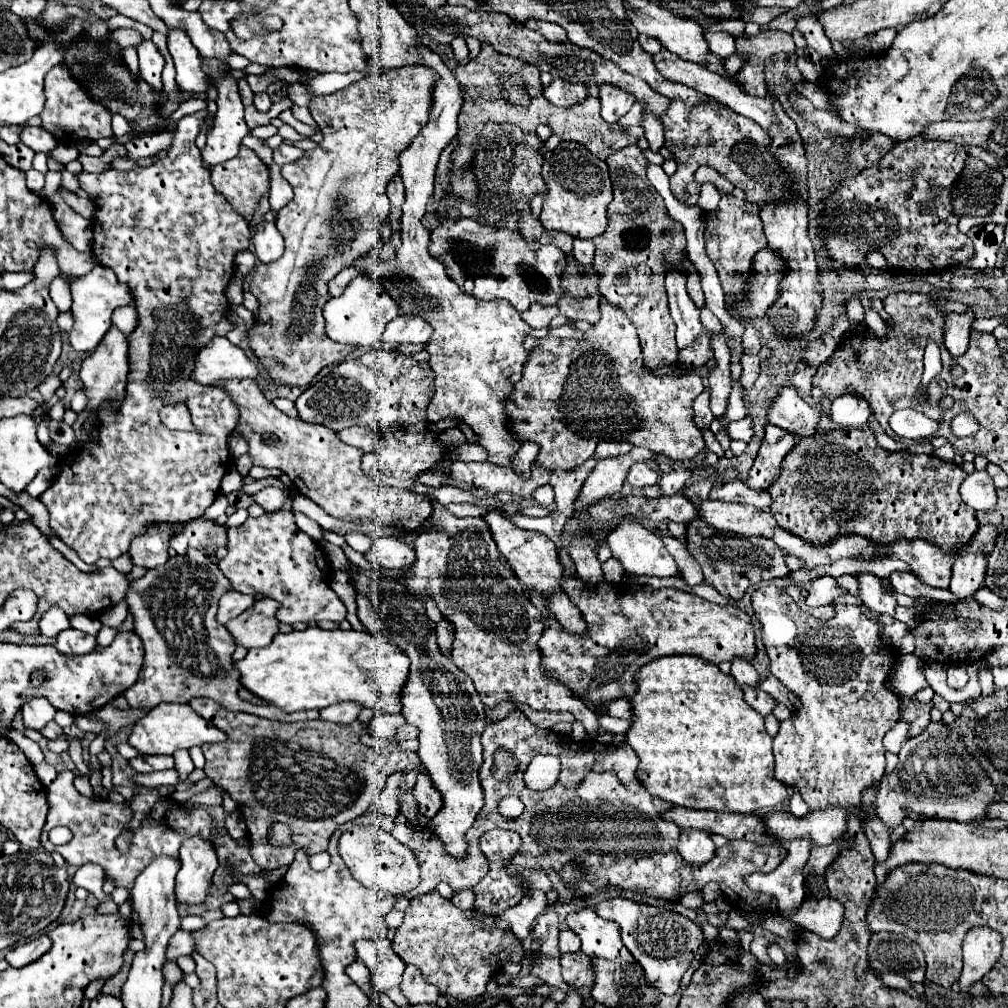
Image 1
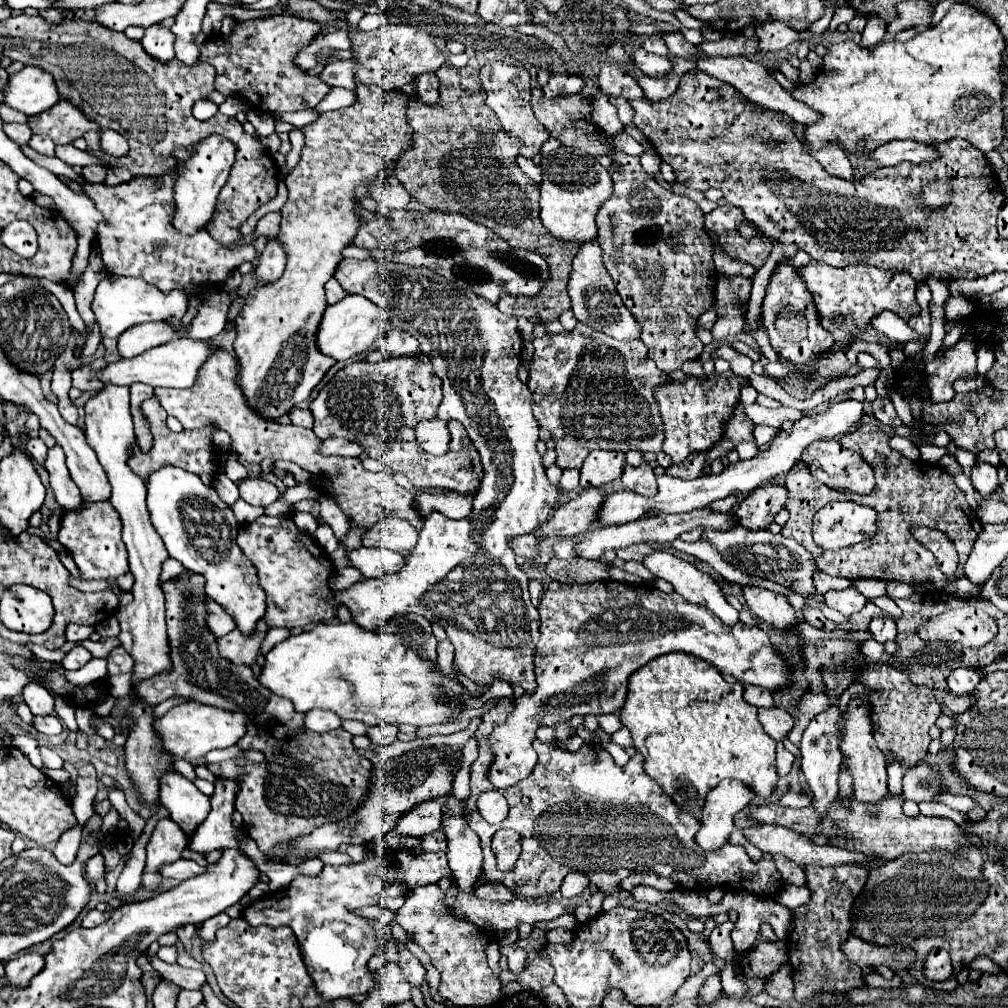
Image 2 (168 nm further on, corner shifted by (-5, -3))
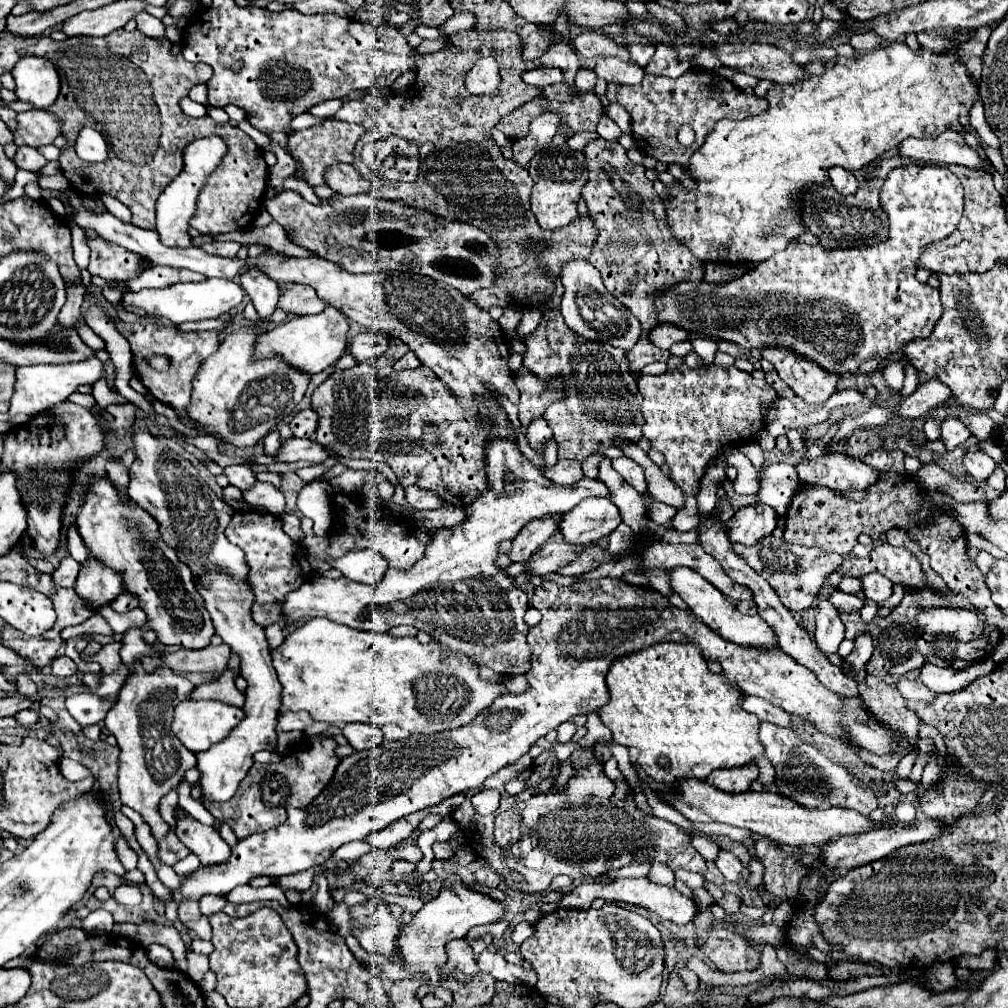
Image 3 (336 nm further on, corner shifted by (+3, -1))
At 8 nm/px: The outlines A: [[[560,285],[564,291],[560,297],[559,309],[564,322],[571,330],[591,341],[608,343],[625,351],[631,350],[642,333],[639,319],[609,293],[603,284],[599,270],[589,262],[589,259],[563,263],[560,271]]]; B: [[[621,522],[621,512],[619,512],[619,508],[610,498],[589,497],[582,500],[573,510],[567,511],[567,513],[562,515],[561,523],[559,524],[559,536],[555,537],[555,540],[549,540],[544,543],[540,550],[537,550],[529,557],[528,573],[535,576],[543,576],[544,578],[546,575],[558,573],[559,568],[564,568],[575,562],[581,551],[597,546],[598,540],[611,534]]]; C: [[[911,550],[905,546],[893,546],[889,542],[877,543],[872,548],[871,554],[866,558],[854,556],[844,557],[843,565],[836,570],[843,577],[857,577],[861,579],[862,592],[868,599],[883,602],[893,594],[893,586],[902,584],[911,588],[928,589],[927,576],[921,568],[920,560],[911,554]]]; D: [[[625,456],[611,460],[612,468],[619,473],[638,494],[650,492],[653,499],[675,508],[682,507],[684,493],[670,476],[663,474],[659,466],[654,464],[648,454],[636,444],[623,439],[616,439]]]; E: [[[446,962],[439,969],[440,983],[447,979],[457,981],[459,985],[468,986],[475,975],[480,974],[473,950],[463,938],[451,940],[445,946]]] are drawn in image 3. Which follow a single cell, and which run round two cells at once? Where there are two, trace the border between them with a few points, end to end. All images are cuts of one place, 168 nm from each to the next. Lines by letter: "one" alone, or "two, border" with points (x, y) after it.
A: one
B: two, border (559, 536), (561, 535), (569, 542), (577, 544), (597, 542)
C: two, border (860, 578), (866, 573), (877, 572), (882, 574), (893, 585)
D: two, border (625, 456), (630, 457), (642, 469), (648, 490)
E: one

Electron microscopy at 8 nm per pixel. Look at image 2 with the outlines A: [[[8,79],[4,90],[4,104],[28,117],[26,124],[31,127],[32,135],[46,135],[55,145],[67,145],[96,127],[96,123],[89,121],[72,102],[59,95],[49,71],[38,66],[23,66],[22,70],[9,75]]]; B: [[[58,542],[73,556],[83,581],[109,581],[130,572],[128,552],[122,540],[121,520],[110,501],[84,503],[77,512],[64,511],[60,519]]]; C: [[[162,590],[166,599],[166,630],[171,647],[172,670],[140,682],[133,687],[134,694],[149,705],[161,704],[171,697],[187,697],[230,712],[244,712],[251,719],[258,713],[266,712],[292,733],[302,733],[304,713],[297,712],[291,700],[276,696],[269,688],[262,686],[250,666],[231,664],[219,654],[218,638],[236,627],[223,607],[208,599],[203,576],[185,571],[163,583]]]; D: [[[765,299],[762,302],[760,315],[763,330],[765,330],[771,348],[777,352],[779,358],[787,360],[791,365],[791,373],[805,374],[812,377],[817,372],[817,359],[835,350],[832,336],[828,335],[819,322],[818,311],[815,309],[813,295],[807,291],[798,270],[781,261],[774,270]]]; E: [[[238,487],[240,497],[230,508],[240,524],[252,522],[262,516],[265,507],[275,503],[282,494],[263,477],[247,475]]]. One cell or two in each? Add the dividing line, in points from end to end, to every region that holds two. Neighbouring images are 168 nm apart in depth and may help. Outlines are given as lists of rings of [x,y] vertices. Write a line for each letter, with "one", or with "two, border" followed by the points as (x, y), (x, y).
A: two, border (61, 98), (48, 109), (28, 117)
B: one
C: two, border (207, 598), (204, 601), (205, 623), (206, 627), (217, 638)
D: one
E: two, border (240, 498), (248, 503), (264, 507)

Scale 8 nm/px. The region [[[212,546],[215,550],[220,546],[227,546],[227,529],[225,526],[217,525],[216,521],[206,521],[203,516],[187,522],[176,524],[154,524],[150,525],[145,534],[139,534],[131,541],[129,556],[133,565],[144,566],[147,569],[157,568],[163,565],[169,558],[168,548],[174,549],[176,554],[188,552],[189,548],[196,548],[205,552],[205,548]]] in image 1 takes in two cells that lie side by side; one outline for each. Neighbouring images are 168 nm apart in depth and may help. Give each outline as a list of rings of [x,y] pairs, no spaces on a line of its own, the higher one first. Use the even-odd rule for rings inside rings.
[[[203,516],[183,522],[183,532],[171,537],[170,545],[176,554],[188,552],[189,548],[196,548],[205,552],[205,548],[212,546],[215,550],[220,546],[227,546],[227,529],[217,525],[216,521],[206,521]]]
[[[183,522],[176,524],[150,525],[145,534],[139,534],[131,541],[129,556],[133,565],[144,566],[147,569],[163,565],[169,558],[168,548],[171,537],[183,532]]]

